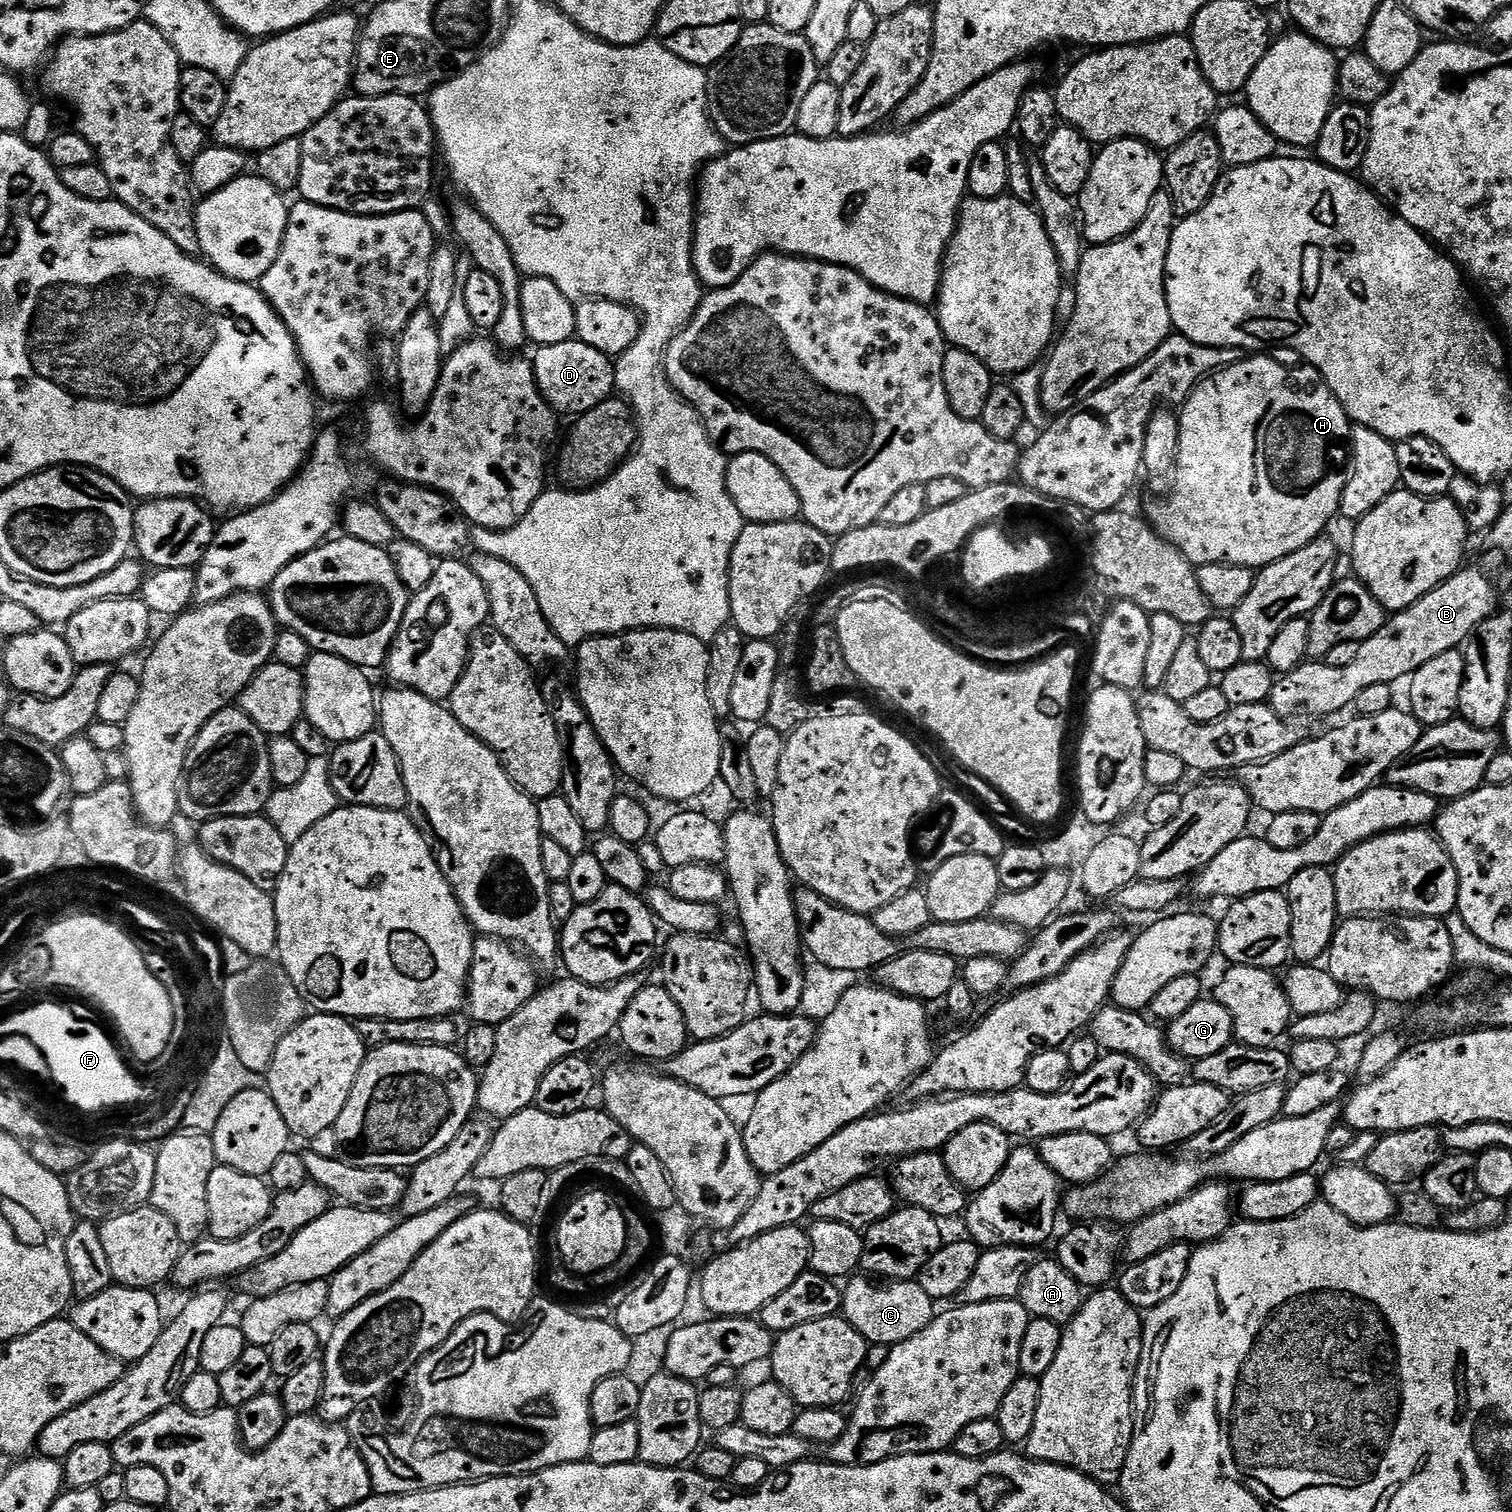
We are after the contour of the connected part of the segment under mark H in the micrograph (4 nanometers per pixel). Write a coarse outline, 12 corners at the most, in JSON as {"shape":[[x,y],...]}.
{"shape":[[1252,354],[1182,405],[1146,513],[1193,564],[1259,570],[1340,510],[1353,421]]}

